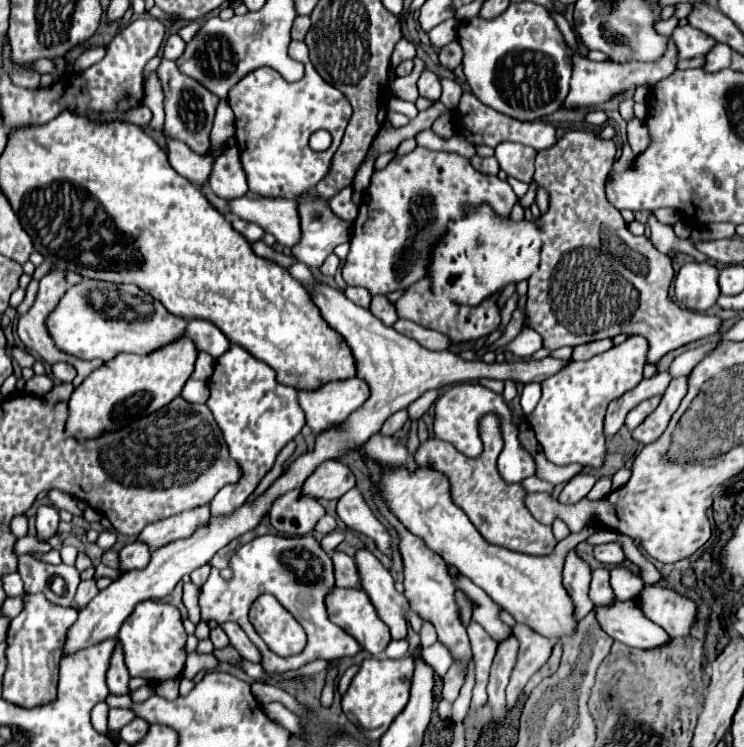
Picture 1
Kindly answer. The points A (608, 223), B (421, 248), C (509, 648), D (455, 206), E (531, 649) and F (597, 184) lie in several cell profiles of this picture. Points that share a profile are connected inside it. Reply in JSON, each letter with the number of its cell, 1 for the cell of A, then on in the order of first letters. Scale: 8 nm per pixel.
{"A":1,"B":2,"C":3,"D":2,"E":4,"F":1}

